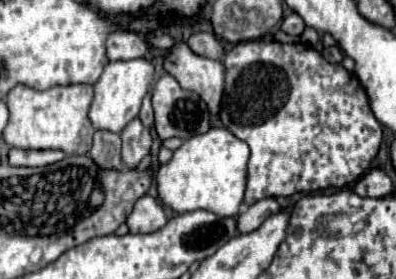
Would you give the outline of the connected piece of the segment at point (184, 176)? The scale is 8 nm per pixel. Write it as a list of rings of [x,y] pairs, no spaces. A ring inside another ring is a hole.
[[[211,128],[201,136],[185,140],[181,148],[173,152],[173,158],[167,164],[161,164],[157,172],[159,198],[179,214],[203,208],[221,218],[237,216],[247,184],[247,160],[249,146],[243,140],[227,128]]]

